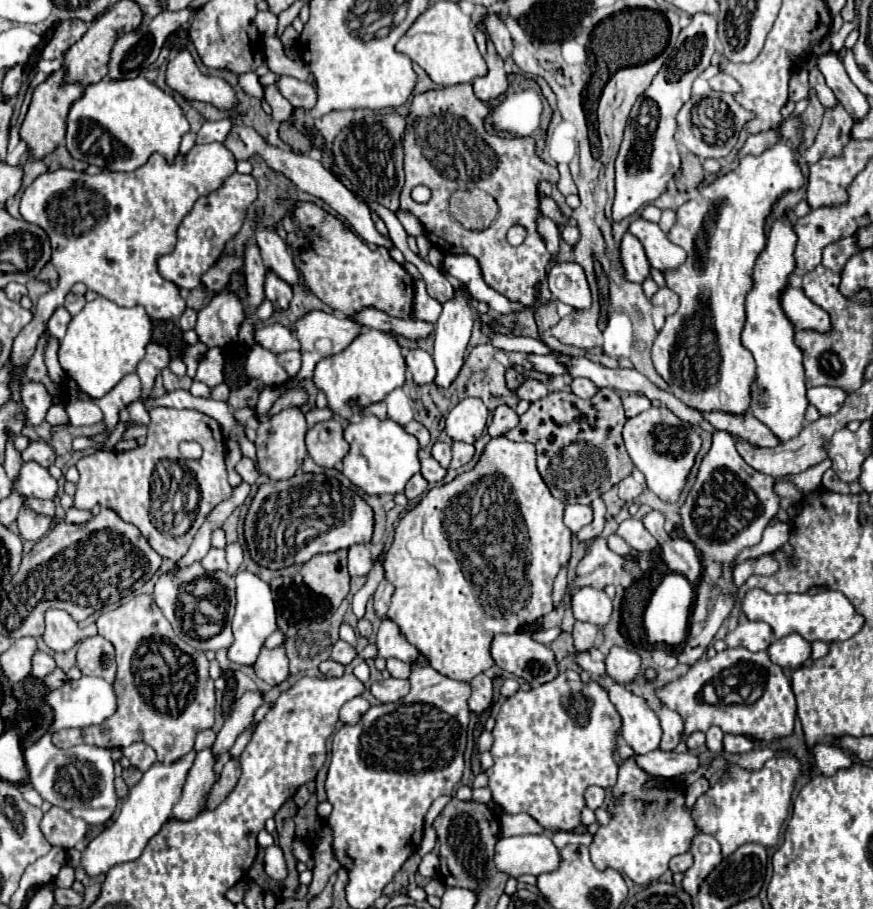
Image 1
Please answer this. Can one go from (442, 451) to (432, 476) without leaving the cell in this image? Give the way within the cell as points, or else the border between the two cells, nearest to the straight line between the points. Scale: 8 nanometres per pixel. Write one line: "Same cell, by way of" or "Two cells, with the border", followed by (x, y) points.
Two cells, with the border (432, 453), (432, 456), (439, 462), (439, 465), (441, 465), (441, 467), (448, 468)

